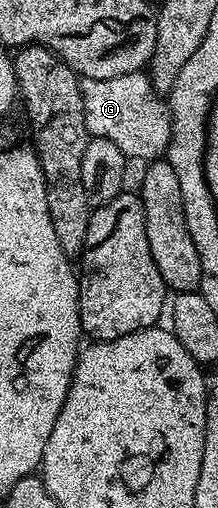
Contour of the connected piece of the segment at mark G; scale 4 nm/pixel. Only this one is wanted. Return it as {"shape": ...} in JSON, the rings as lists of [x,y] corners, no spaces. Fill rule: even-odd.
{"shape":[[[136,70],[127,76],[111,76],[107,80],[81,78],[81,95],[83,96],[85,127],[90,136],[111,140],[115,148],[119,148],[119,152],[123,152],[129,160],[133,158],[157,160],[168,151],[173,117],[169,115],[168,101],[153,86],[148,73]]]}

